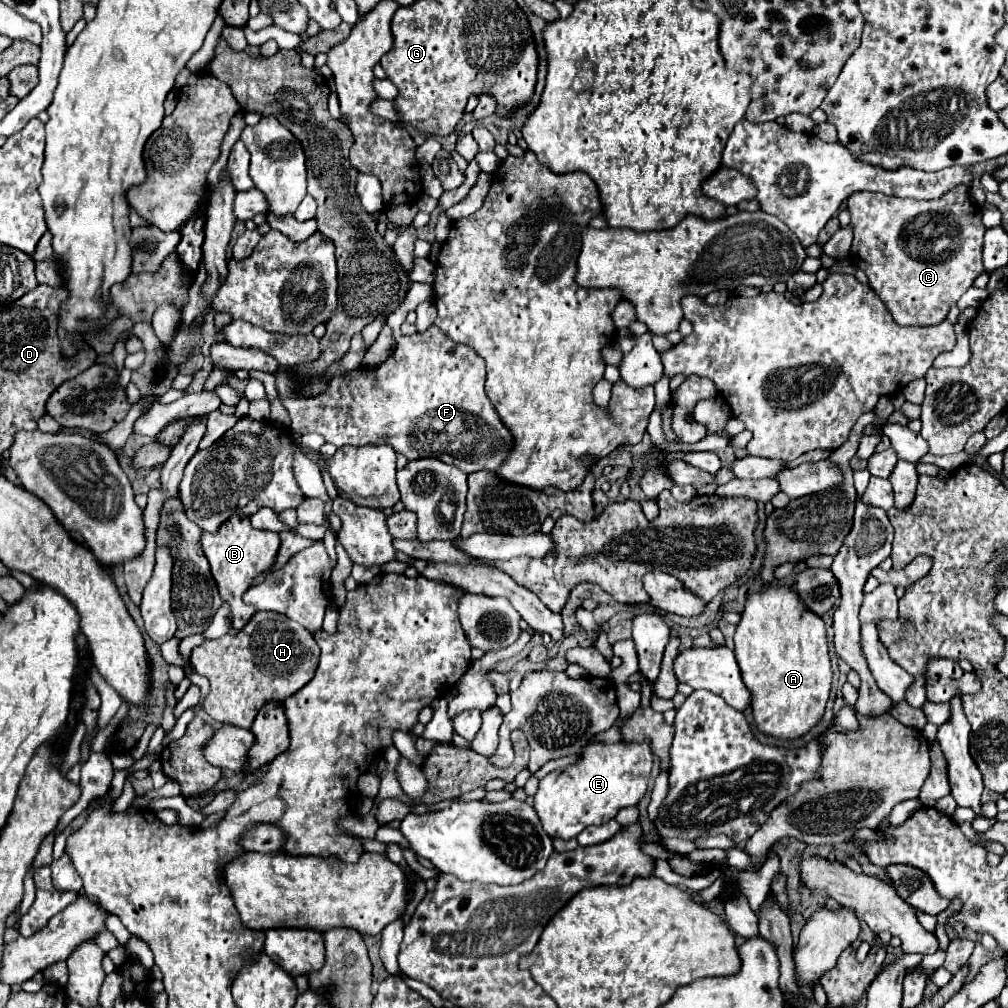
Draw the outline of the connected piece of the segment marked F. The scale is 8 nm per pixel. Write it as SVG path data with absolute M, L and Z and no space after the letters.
M412 284L402 308L388 316L398 346L376 370L360 368L348 376L336 376L330 380L326 392L314 398L282 400L292 418L292 432L322 434L326 442L338 448L346 444L390 444L408 460L438 458L458 466L466 474L498 470L510 456L510 450L514 450L514 436L506 430L484 392L486 366L482 358L470 346L448 340L436 326L430 326L422 334L400 334L400 324L406 320L410 308L430 298L430 284Z

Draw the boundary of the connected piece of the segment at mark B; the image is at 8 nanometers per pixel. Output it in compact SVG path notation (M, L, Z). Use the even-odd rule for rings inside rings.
M242 514L230 516L228 522L222 524L220 530L216 530L214 534L202 532L202 550L204 550L204 554L206 554L208 562L210 562L212 576L216 580L220 598L224 602L228 602L230 608L232 608L234 628L244 628L244 624L256 612L252 606L242 602L242 594L250 588L252 578L256 578L258 574L266 572L274 564L278 546L280 546L280 538L278 538L276 532L256 530L250 524L250 518L242 516Z

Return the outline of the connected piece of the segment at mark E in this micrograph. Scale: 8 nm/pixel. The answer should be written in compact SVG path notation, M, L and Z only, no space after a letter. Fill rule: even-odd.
M620 740L616 744L592 742L582 750L582 756L574 764L546 774L534 796L534 808L548 836L562 840L576 838L586 826L608 822L620 808L636 806L646 792L652 760L650 740Z

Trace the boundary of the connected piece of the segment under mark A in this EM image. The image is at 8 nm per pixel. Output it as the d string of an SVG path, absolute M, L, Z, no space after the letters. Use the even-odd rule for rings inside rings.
M770 584L746 598L734 634L734 652L746 688L752 692L752 712L760 732L778 738L806 734L824 714L832 668L822 616L806 610L792 586Z

